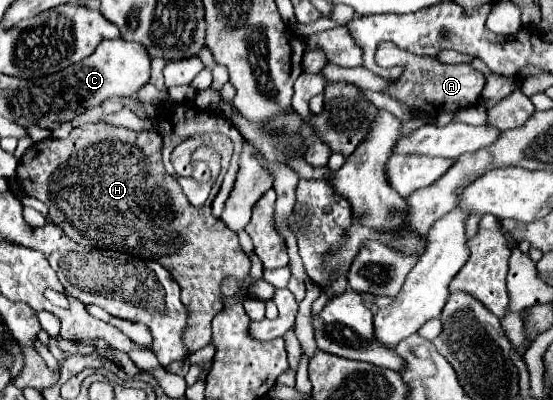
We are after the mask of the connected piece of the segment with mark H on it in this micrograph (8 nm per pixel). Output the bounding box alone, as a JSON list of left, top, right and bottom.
[16,123,250,355]

